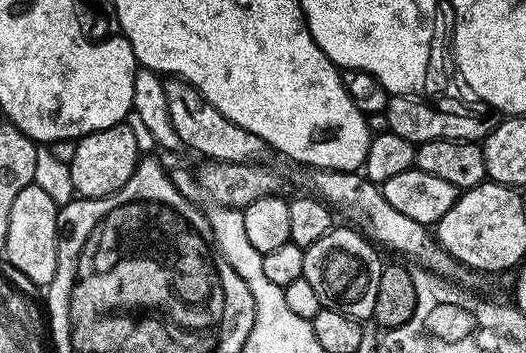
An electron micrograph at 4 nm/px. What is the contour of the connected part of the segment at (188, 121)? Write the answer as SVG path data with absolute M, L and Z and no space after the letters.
M171 77L163 84L165 102L169 104L169 121L173 121L173 129L177 129L180 144L193 151L200 151L207 161L217 163L258 163L269 154L269 148L257 133L249 133L249 129L241 129L229 117L225 117L215 106L204 99L202 93L192 83L178 77Z

